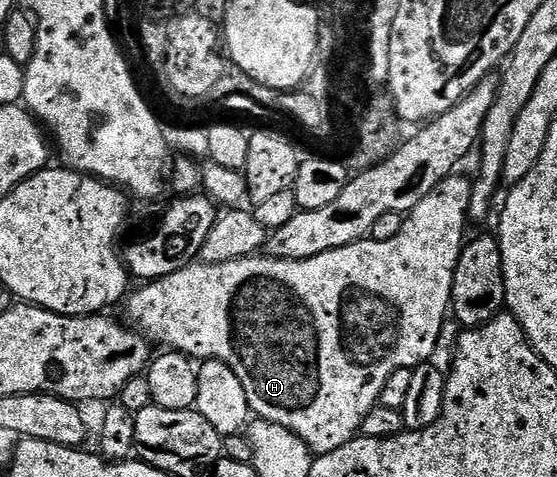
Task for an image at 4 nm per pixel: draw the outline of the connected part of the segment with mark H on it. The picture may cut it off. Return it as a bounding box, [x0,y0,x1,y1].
[124,173,472,455]

